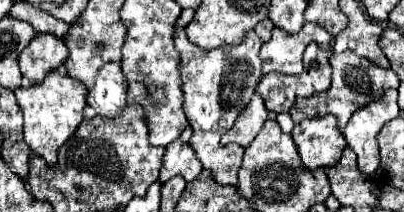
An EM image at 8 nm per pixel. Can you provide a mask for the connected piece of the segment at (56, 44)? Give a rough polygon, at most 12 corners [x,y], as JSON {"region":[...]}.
{"region":[[37,34],[19,56],[21,74],[39,84],[65,64],[69,50]]}

